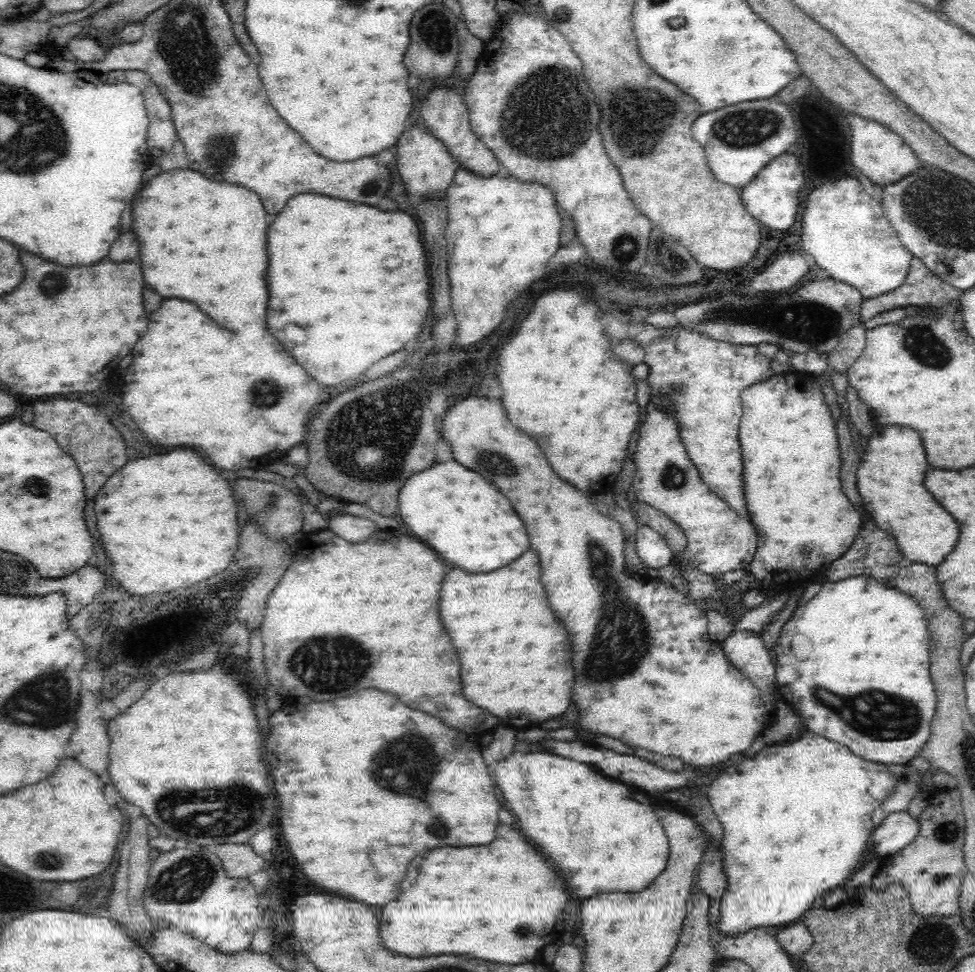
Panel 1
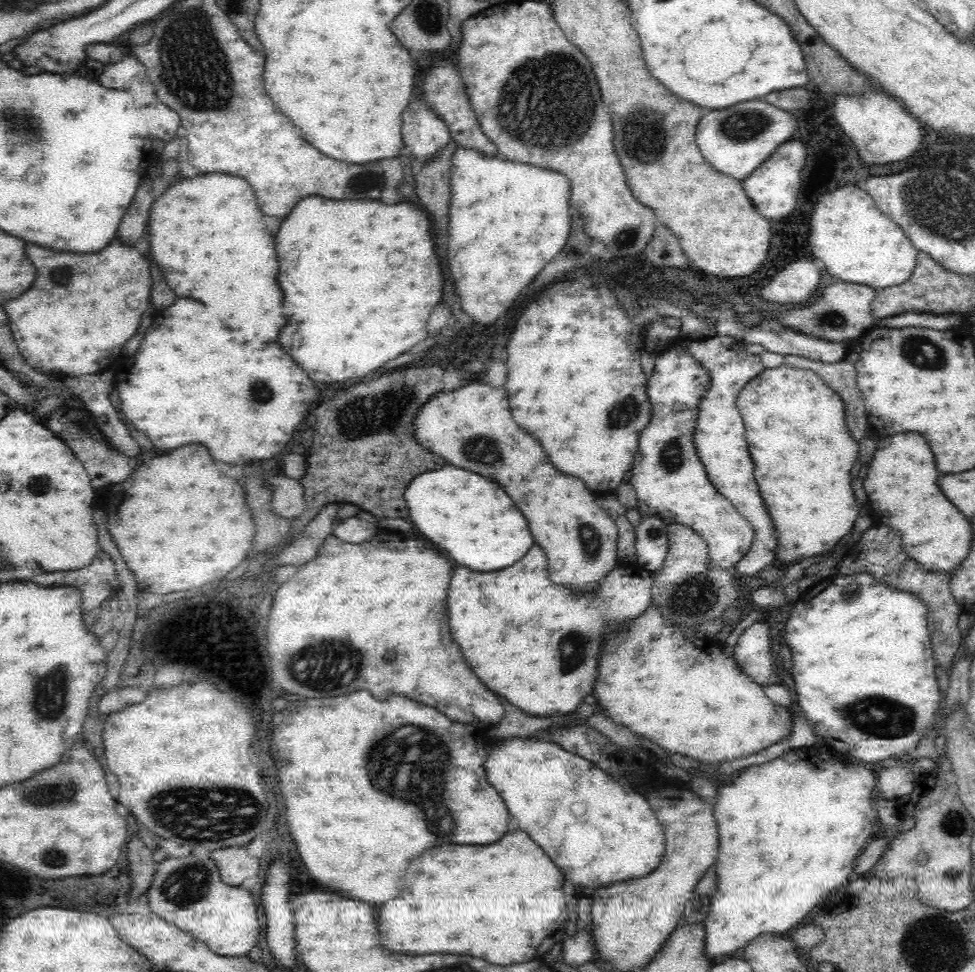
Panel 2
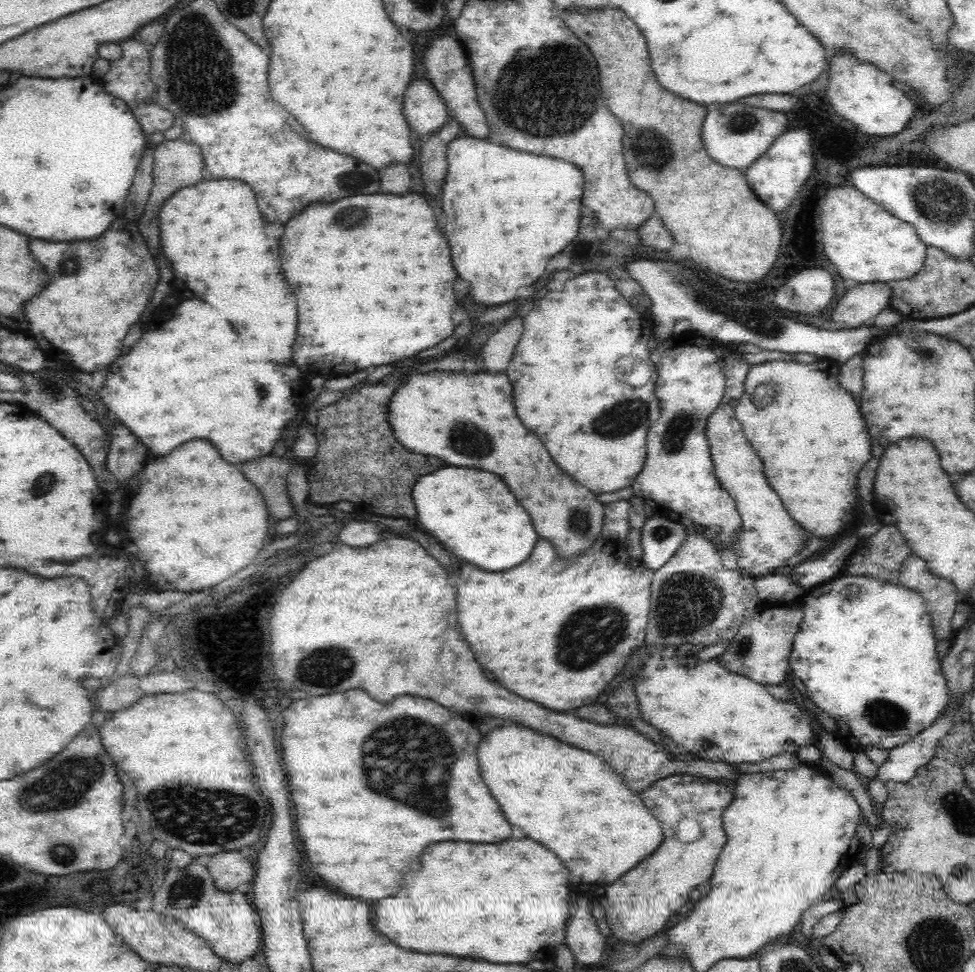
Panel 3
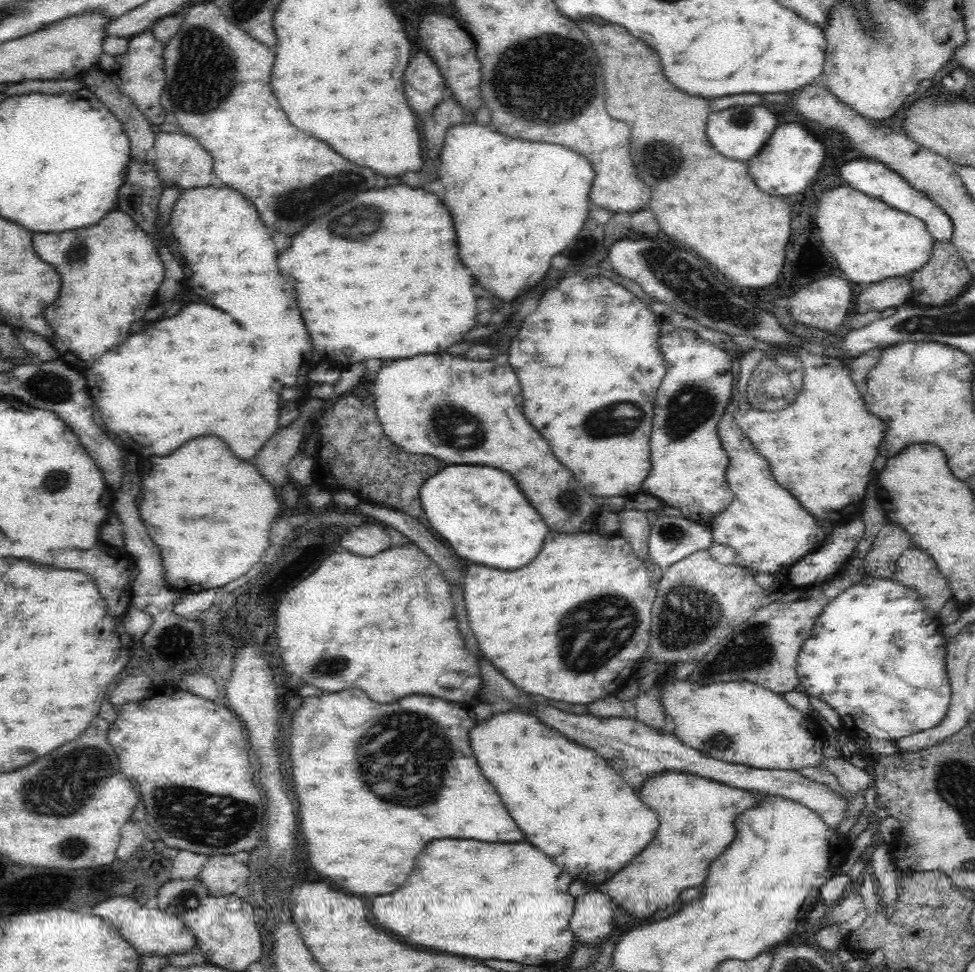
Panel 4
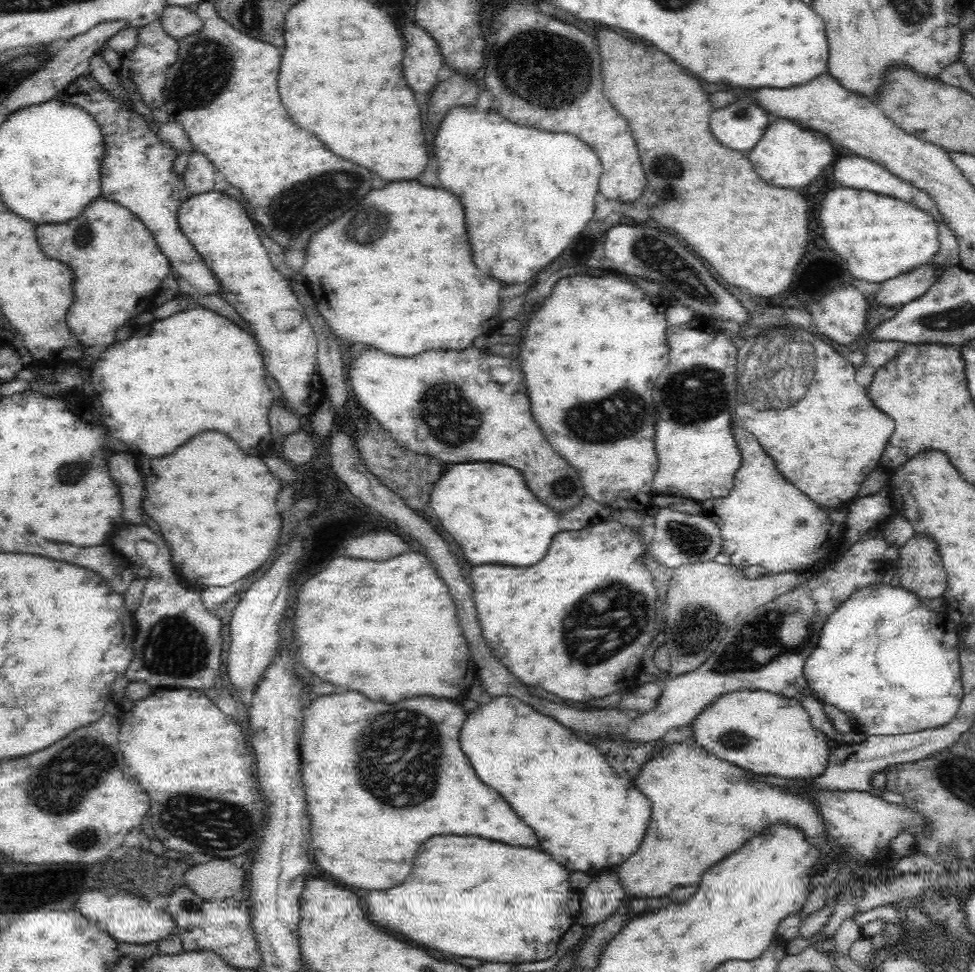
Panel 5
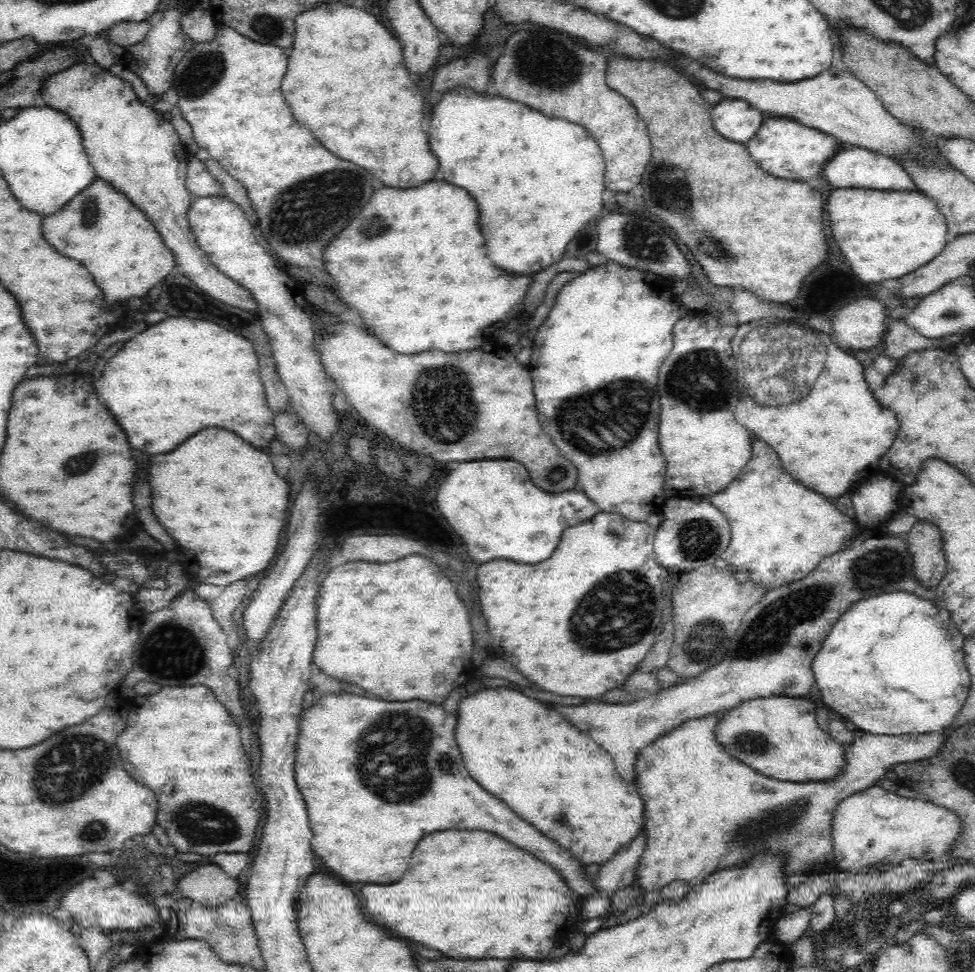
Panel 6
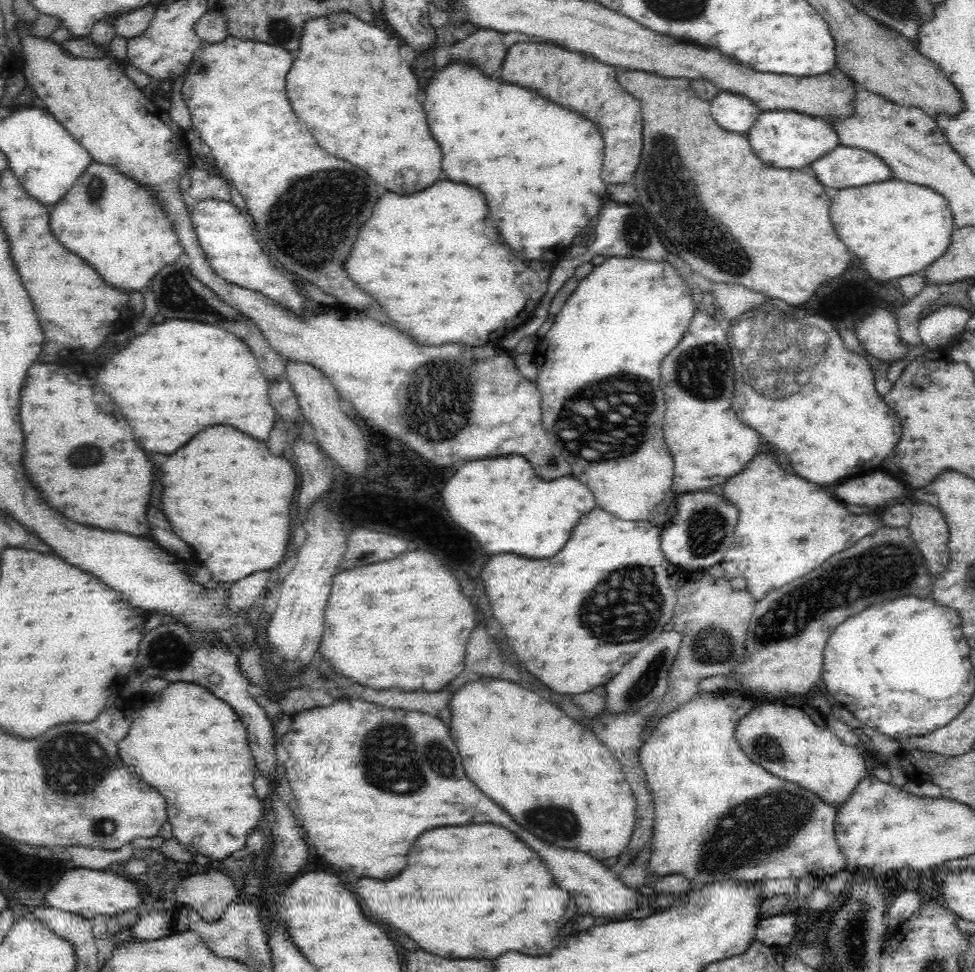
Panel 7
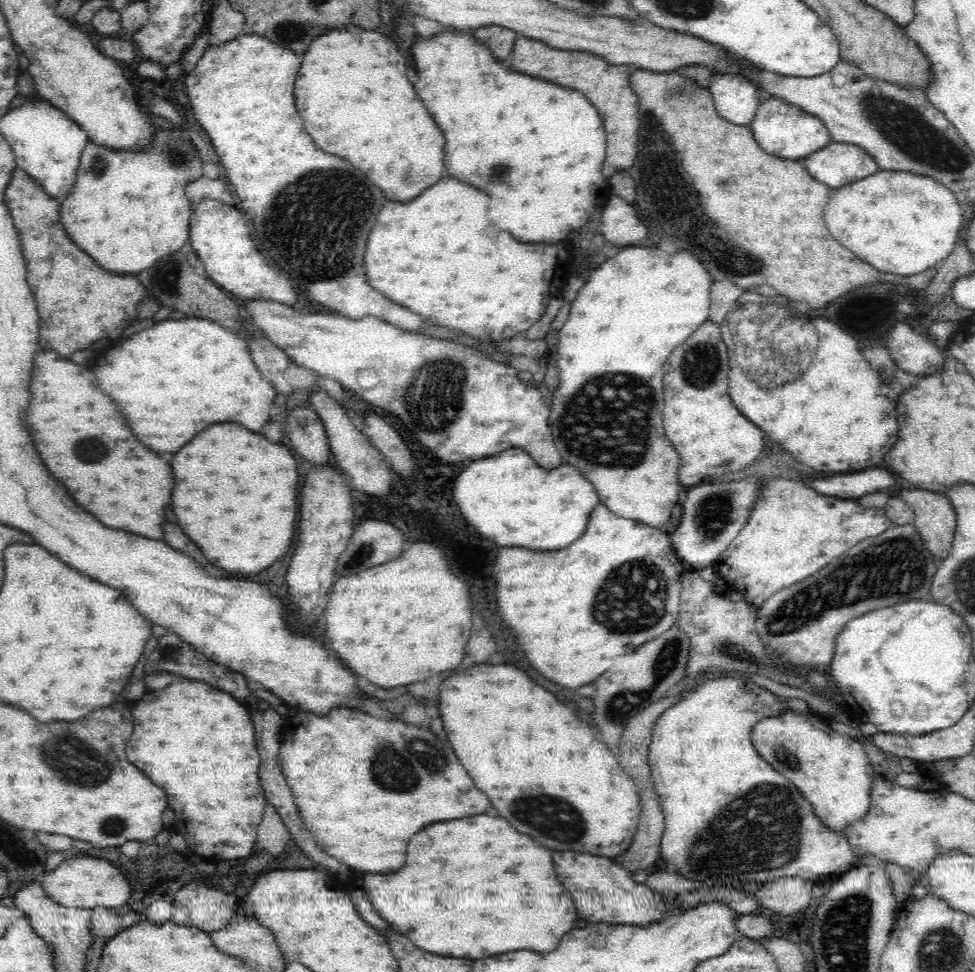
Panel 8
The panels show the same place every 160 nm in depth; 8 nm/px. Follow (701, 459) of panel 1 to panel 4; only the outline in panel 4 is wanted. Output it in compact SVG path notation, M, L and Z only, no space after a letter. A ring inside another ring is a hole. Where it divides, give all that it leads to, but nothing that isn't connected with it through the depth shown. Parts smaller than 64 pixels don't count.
M730 402L717 426L722 446L729 455L726 480L734 498L722 512L711 515L713 540L734 548L734 565L749 568L756 573L767 572L779 578L800 559L820 548L827 534L820 532L818 520L810 516L790 492L776 484L772 472L768 472L770 466L766 458L757 451L735 421L736 411L736 404Z

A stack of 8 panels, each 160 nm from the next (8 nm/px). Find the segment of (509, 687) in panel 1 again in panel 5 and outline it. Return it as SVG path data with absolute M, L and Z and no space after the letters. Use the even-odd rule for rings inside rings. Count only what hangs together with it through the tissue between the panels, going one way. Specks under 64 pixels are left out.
M613 517L602 523L596 523L594 526L582 528L580 530L572 530L572 532L562 532L554 536L554 542L548 550L548 554L534 566L528 568L516 568L516 566L476 566L472 570L472 582L474 582L474 602L476 602L476 610L478 610L478 620L482 626L482 634L492 650L492 654L516 676L520 678L524 684L528 686L540 686L550 694L556 694L560 698L566 700L574 700L574 702L586 702L594 699L602 699L605 696L616 694L624 695L637 683L637 676L642 672L641 660L644 652L648 650L648 646L652 642L654 628L656 628L656 588L654 588L654 578L652 578L652 570L646 563L646 556L650 551L651 542L646 541L642 535L640 528L630 528ZM584 620L588 620L590 624L594 624L594 628L590 630L576 630L576 632L562 632L562 622L564 624L582 624Z

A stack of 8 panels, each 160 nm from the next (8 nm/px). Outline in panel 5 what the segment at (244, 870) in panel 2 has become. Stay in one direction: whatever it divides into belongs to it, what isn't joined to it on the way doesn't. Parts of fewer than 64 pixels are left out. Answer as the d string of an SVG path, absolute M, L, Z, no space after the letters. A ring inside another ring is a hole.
M213 858L210 862L193 865L182 876L182 885L211 903L228 897L238 897L244 886L244 870L234 867L230 859Z

